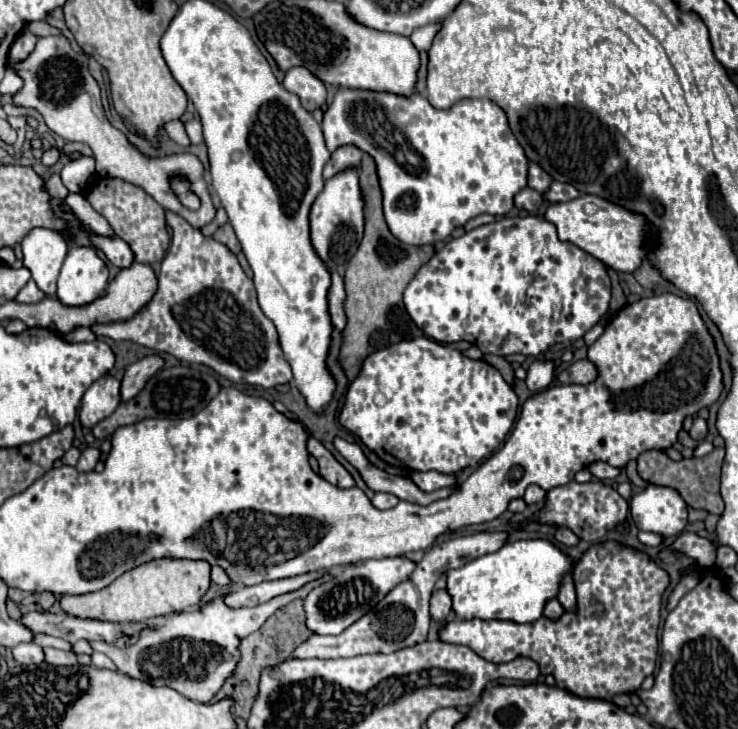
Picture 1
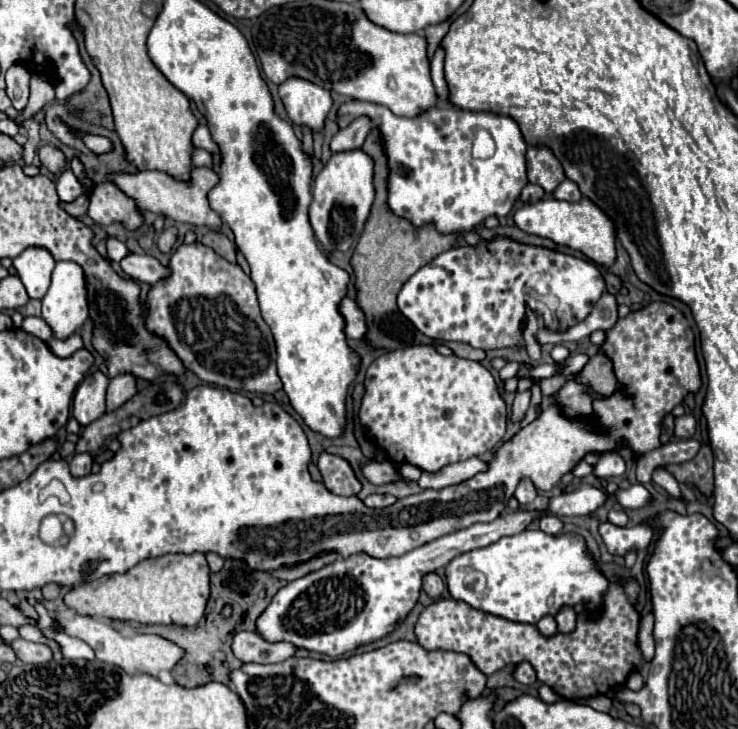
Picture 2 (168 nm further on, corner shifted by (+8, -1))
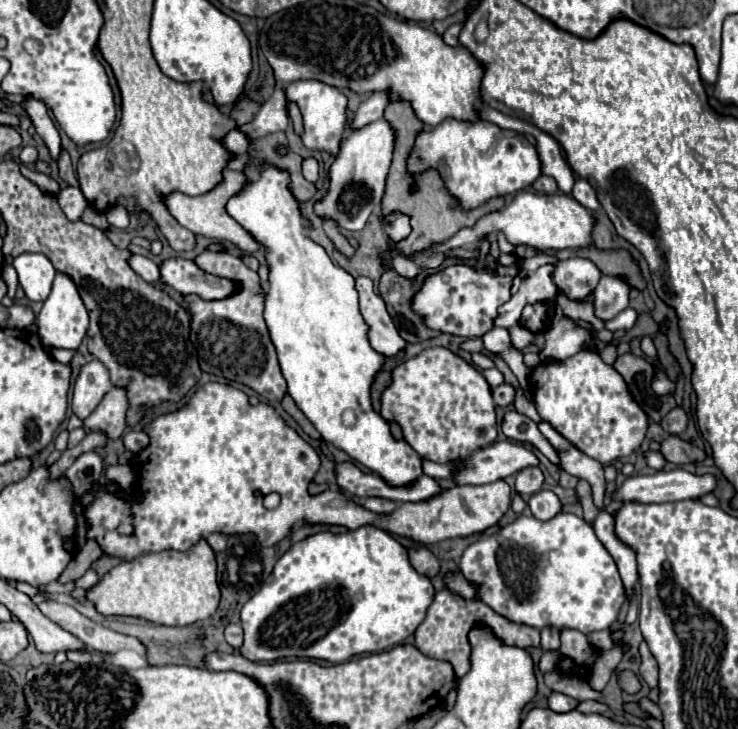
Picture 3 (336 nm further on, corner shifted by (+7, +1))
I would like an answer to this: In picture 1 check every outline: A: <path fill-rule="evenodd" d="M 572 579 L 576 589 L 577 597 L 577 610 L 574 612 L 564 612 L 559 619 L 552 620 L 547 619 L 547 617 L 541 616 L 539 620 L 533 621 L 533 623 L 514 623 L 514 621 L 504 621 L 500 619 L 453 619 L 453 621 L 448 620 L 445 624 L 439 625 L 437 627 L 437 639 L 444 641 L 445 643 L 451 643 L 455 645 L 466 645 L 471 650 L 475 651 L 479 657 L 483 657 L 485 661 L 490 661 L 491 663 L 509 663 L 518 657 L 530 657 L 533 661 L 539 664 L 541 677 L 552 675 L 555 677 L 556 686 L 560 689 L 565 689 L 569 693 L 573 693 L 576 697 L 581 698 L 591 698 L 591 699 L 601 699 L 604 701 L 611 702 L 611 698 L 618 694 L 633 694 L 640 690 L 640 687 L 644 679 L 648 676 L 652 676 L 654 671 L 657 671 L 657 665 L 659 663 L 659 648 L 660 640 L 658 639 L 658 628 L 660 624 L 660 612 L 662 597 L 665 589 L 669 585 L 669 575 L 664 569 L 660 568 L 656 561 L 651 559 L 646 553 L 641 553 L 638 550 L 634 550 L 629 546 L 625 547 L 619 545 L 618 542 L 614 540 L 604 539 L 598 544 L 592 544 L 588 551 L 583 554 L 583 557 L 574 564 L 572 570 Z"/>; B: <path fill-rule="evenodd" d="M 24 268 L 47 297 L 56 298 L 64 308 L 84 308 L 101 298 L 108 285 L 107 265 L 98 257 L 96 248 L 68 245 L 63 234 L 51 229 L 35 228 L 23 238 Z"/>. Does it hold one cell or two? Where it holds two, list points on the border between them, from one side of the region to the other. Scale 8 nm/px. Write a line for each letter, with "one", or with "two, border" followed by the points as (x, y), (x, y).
A: one
B: two, border (69, 245), (57, 275), (55, 296)

